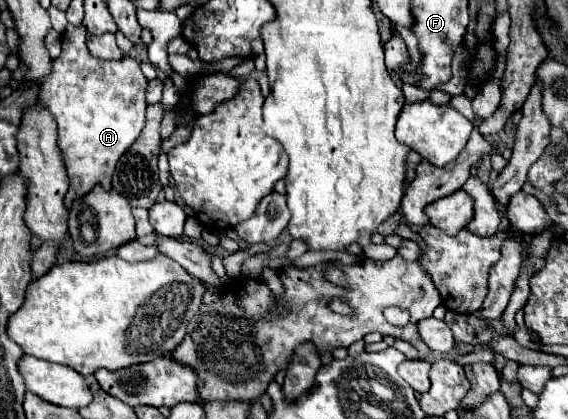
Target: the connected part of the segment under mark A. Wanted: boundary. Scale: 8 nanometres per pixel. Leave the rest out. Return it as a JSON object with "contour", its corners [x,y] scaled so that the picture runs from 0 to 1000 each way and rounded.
{"contour":[[[118,60],[111,88],[107,88],[111,122],[93,146],[90,179],[72,198],[72,251],[90,265],[90,274],[100,289],[100,346],[111,365],[111,384],[121,413],[121,451],[132,470],[157,461],[167,442],[181,442],[185,451],[195,451],[195,422],[206,399],[210,375],[238,341],[241,322],[248,317],[255,298],[255,212],[259,189],[245,160],[245,150],[231,136],[220,136],[213,146],[174,146],[160,131],[153,112],[153,69],[146,60]]]}

